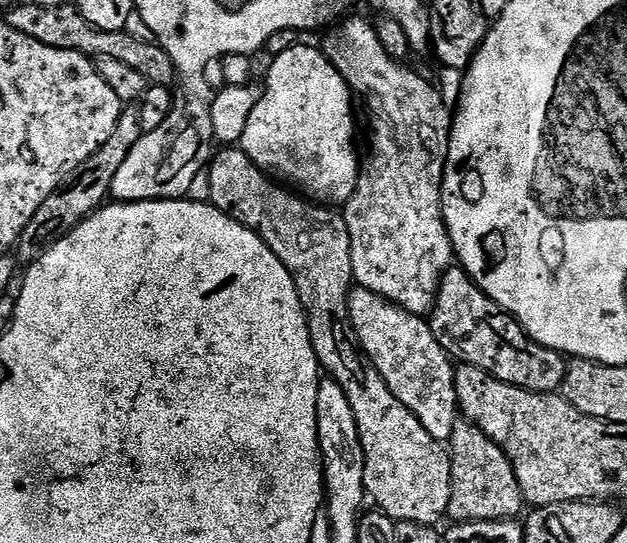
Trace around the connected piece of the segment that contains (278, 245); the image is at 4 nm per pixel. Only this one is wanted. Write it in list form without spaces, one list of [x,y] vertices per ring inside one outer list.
[[[226,146],[221,151],[222,153],[219,156],[217,153],[208,164],[211,182],[209,203],[256,233],[266,243],[268,250],[272,250],[272,254],[276,254],[276,258],[280,258],[280,262],[284,262],[284,266],[292,274],[302,309],[306,312],[312,350],[316,354],[321,371],[329,379],[336,381],[344,390],[344,394],[348,394],[352,414],[356,414],[360,446],[364,446],[364,486],[367,497],[371,501],[375,500],[378,503],[375,505],[395,522],[403,520],[437,525],[438,519],[446,516],[450,501],[450,453],[444,447],[443,441],[432,438],[432,434],[428,434],[428,430],[420,426],[416,414],[412,414],[412,410],[408,410],[408,406],[404,406],[404,402],[400,402],[396,394],[388,390],[385,382],[375,379],[374,392],[370,392],[370,380],[362,376],[363,361],[360,359],[360,349],[355,341],[354,331],[350,329],[348,314],[348,298],[355,278],[352,270],[352,242],[348,238],[345,215],[333,207],[307,202],[301,195],[287,190],[281,183],[261,172],[246,157],[241,147]]]

